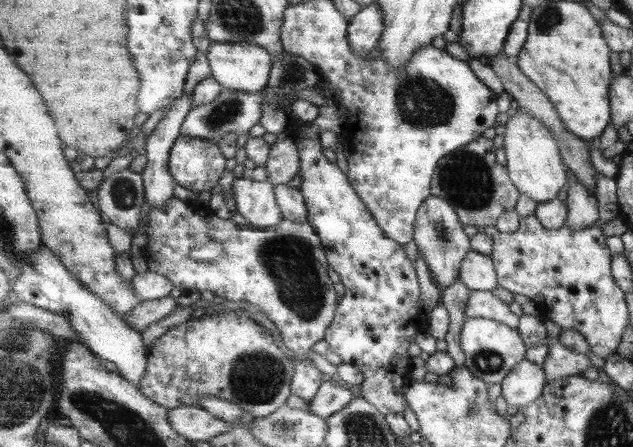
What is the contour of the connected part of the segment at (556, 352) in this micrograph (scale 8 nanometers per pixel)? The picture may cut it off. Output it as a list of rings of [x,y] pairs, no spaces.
[[[554,342],[548,346],[548,354],[544,358],[544,364],[541,369],[544,372],[544,383],[550,383],[553,380],[574,376],[580,374],[590,365],[589,355],[578,355],[559,342]]]

